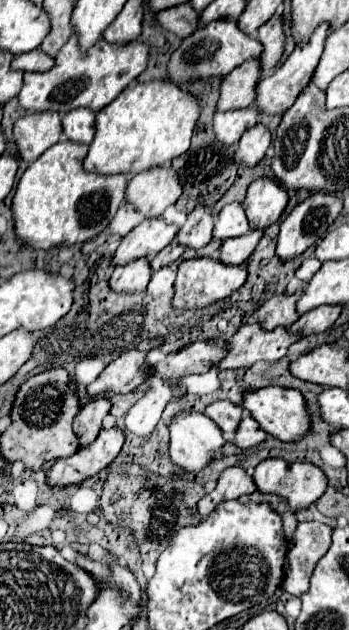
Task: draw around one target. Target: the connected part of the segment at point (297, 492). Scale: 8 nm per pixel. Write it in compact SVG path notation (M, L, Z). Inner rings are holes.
M266 458L254 468L254 484L260 492L272 492L288 500L292 510L314 504L326 490L324 472L310 462L286 462Z

